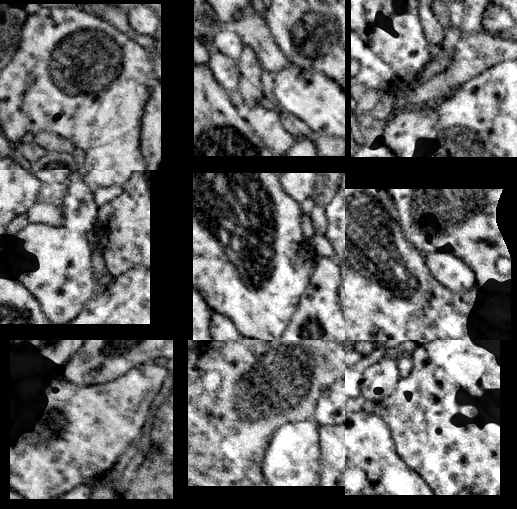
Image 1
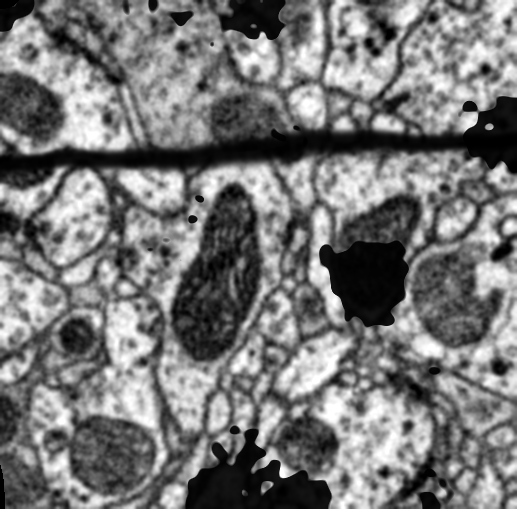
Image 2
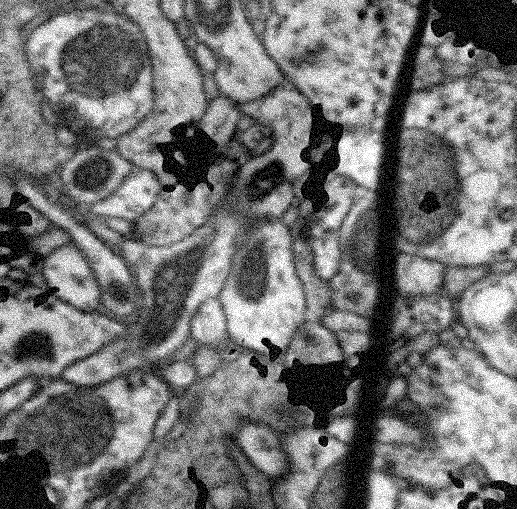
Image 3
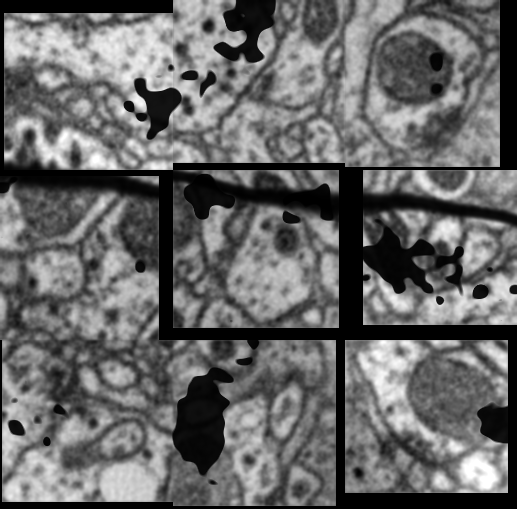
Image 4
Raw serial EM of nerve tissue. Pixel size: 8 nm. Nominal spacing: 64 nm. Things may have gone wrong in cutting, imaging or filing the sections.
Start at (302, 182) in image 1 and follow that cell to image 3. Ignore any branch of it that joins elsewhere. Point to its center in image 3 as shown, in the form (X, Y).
(176, 279)

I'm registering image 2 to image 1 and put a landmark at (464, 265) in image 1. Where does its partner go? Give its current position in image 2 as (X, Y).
(471, 231)

